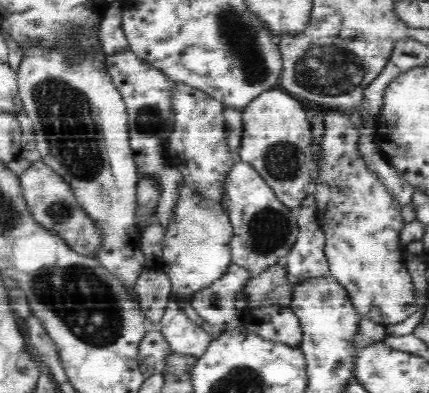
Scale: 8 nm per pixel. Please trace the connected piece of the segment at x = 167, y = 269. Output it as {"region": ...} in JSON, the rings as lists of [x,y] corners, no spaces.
{"region":[[[181,188],[181,199],[175,209],[177,217],[164,234],[162,269],[170,279],[173,296],[191,296],[226,272],[231,262],[228,242],[232,230],[222,207],[197,200],[188,189]]]}

